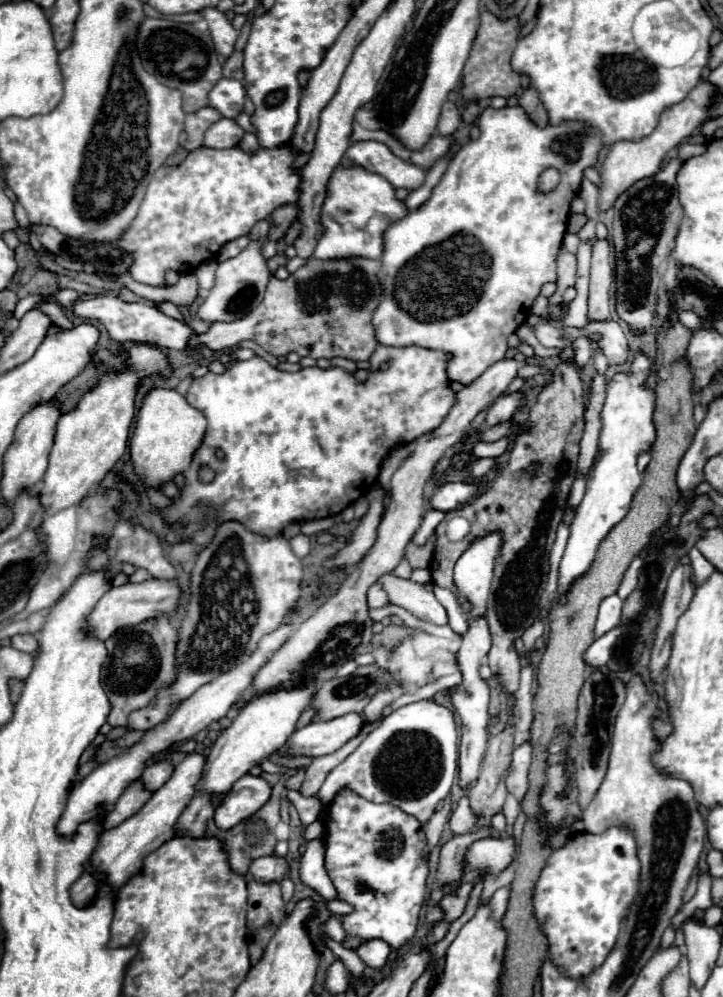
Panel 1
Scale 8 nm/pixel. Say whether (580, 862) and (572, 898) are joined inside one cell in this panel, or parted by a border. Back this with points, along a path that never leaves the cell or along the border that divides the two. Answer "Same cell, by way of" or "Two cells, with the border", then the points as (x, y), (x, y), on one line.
Same cell, by way of (571, 880)

